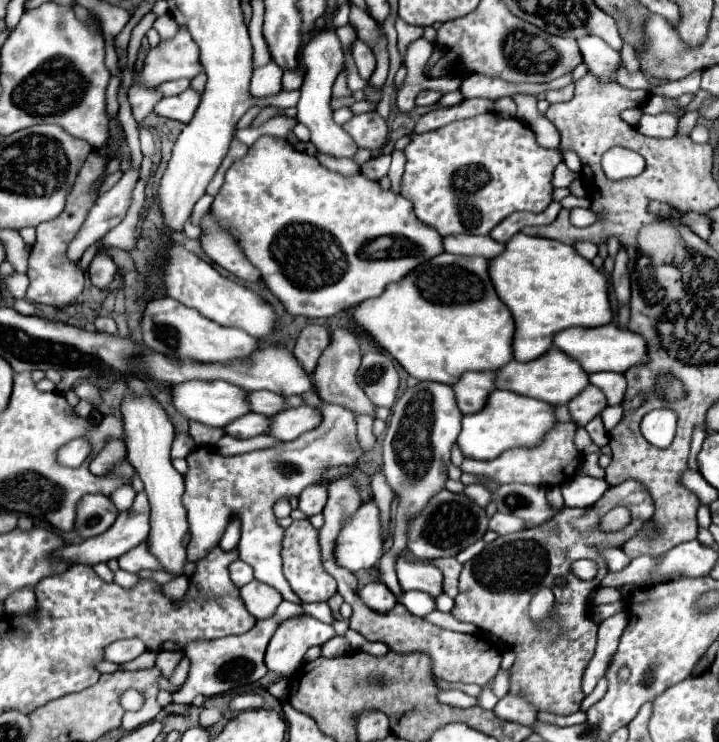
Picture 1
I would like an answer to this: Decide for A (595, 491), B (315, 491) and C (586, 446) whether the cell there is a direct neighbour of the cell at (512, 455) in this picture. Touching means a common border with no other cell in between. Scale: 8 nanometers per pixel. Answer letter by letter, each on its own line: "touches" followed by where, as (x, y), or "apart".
A: touches (568, 479)
B: apart
C: touches (575, 444)

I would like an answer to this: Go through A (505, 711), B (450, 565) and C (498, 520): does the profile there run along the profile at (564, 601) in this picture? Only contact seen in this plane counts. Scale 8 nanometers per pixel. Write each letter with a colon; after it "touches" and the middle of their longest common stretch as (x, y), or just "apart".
A: touches (526, 700)
B: touches (458, 581)
C: touches (511, 533)

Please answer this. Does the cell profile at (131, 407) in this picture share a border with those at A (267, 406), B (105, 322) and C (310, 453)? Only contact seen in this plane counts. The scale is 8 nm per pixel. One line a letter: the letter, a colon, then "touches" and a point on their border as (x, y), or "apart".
A: apart
B: apart
C: touches (183, 504)

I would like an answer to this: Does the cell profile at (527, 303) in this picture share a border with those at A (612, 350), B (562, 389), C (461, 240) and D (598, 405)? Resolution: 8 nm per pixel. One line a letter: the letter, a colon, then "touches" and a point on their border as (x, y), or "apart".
A: touches (581, 327)
B: touches (533, 359)
C: touches (500, 253)
D: apart

